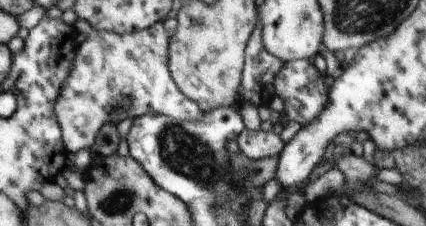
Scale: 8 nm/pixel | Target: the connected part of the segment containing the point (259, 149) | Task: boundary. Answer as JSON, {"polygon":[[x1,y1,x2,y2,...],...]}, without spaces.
{"polygon":[[246,127,236,140,241,153,252,159,279,155,286,145,280,138,280,134,261,129,249,130]]}

